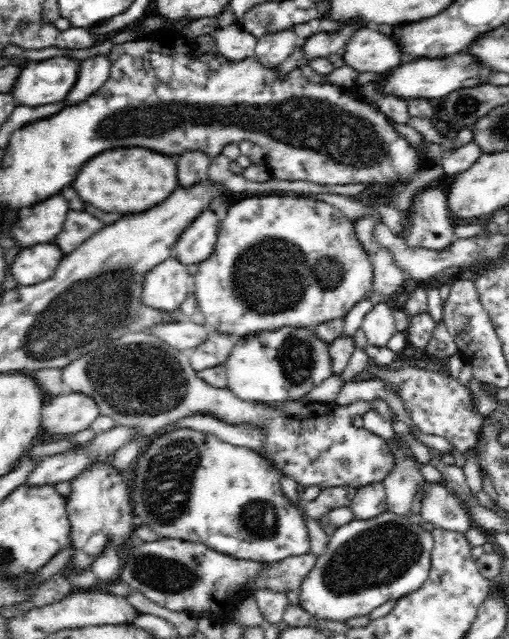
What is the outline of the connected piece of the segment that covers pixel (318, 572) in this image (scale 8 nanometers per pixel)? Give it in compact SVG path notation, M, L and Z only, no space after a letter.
M393 512L368 520L351 520L335 529L325 553L316 557L315 565L297 591L299 605L311 617L337 623L370 614L383 603L405 597L427 581L434 541L432 532L421 528L416 518Z

